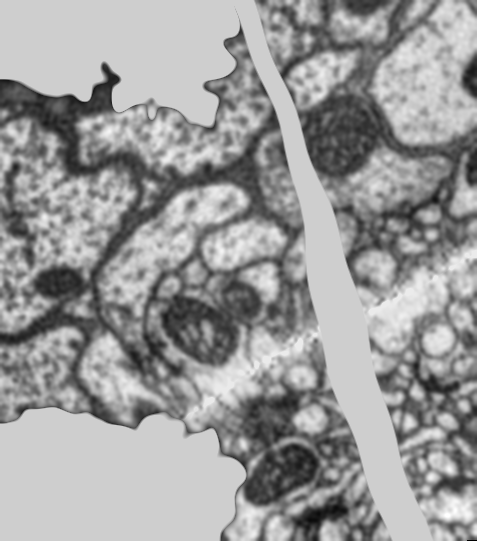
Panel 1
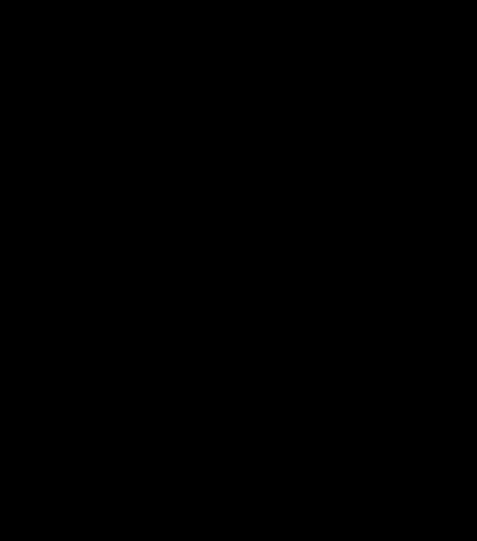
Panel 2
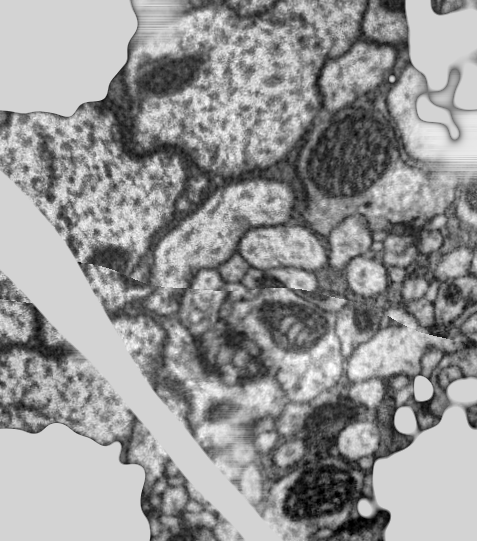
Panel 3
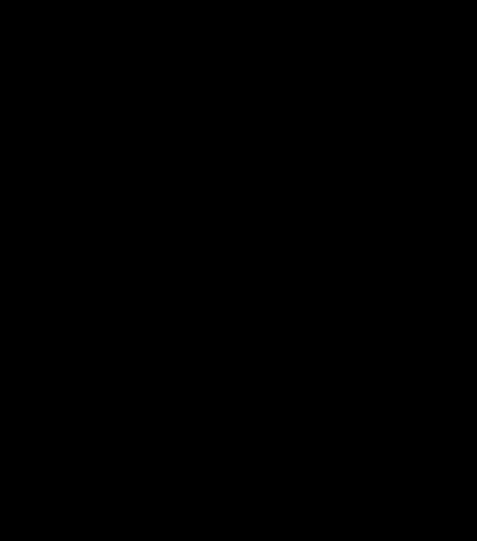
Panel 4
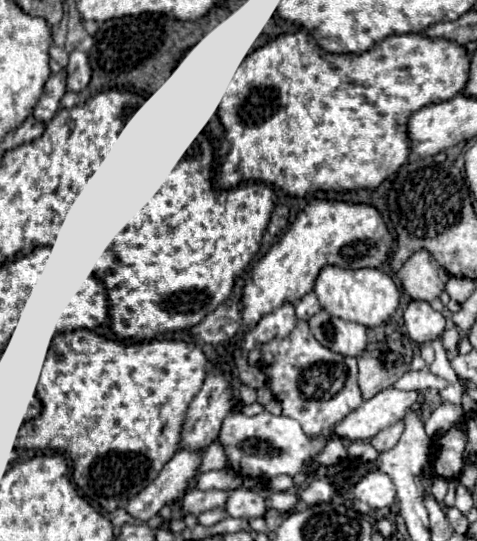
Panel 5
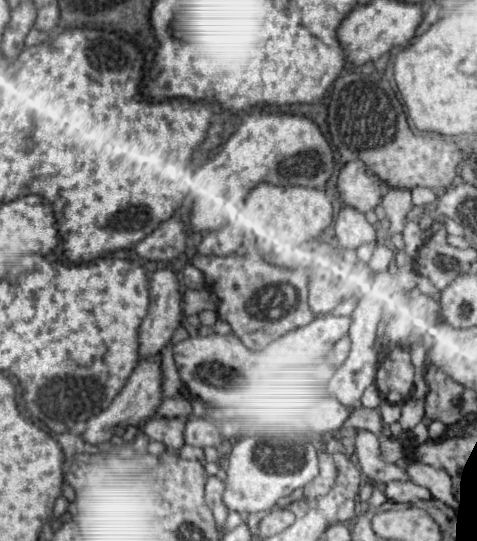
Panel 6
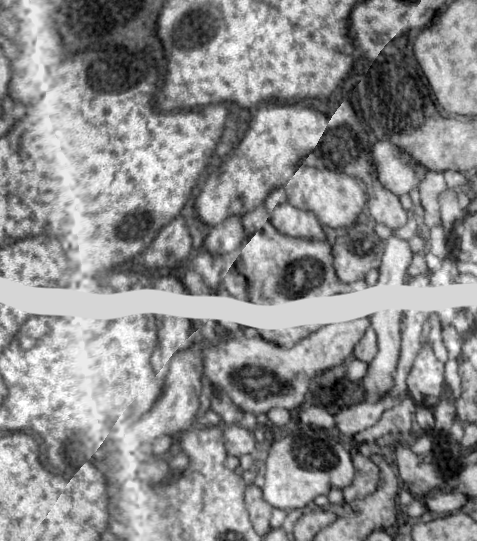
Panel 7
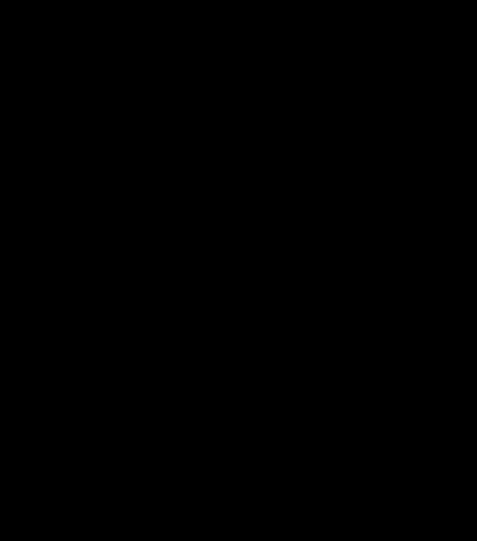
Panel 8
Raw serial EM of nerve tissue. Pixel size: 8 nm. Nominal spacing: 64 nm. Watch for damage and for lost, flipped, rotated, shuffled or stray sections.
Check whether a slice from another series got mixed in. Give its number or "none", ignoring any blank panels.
none

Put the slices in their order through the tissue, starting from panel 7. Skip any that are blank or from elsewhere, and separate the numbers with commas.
7, 6, 5, 3, 1

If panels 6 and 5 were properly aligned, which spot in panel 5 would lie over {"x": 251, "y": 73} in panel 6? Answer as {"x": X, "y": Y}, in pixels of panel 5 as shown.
{"x": 314, "y": 153}

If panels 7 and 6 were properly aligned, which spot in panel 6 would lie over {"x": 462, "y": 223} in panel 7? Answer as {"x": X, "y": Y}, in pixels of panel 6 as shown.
{"x": 428, "y": 240}

